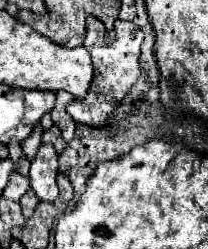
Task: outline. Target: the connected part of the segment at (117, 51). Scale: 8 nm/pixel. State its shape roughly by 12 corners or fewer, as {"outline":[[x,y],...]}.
{"outline":[[89,16],[83,46],[95,74],[87,96],[67,106],[87,126],[109,112],[139,76],[141,28]]}

